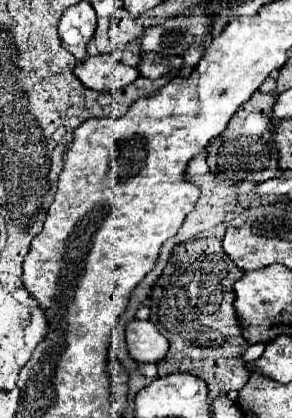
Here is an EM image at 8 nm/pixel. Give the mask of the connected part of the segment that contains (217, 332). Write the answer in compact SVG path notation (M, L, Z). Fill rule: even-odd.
M220 237L192 239L172 249L168 265L156 279L150 293L150 321L170 343L168 357L162 359L162 363L158 365L158 375L190 373L194 377L200 377L208 385L210 399L232 391L240 391L246 385L250 371L246 363L240 359L240 355L250 343L246 343L246 337L242 335L242 323L238 323L238 315L234 311L234 283L242 275L244 273L238 267L234 267L230 259L226 259Z

